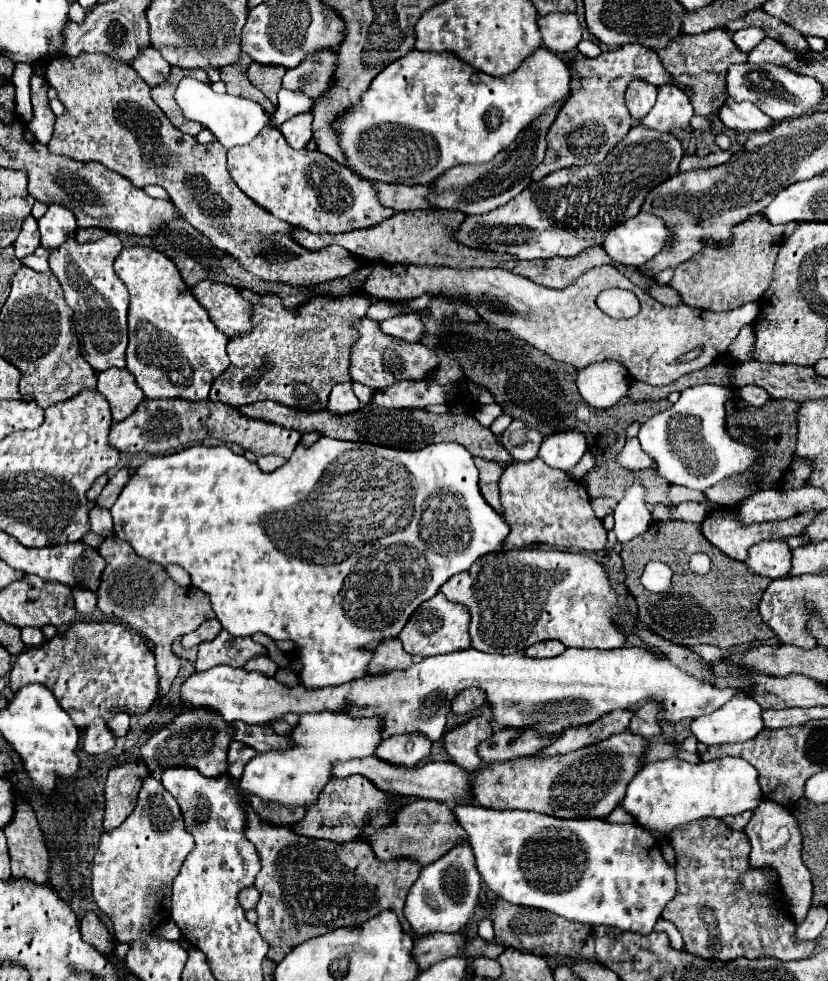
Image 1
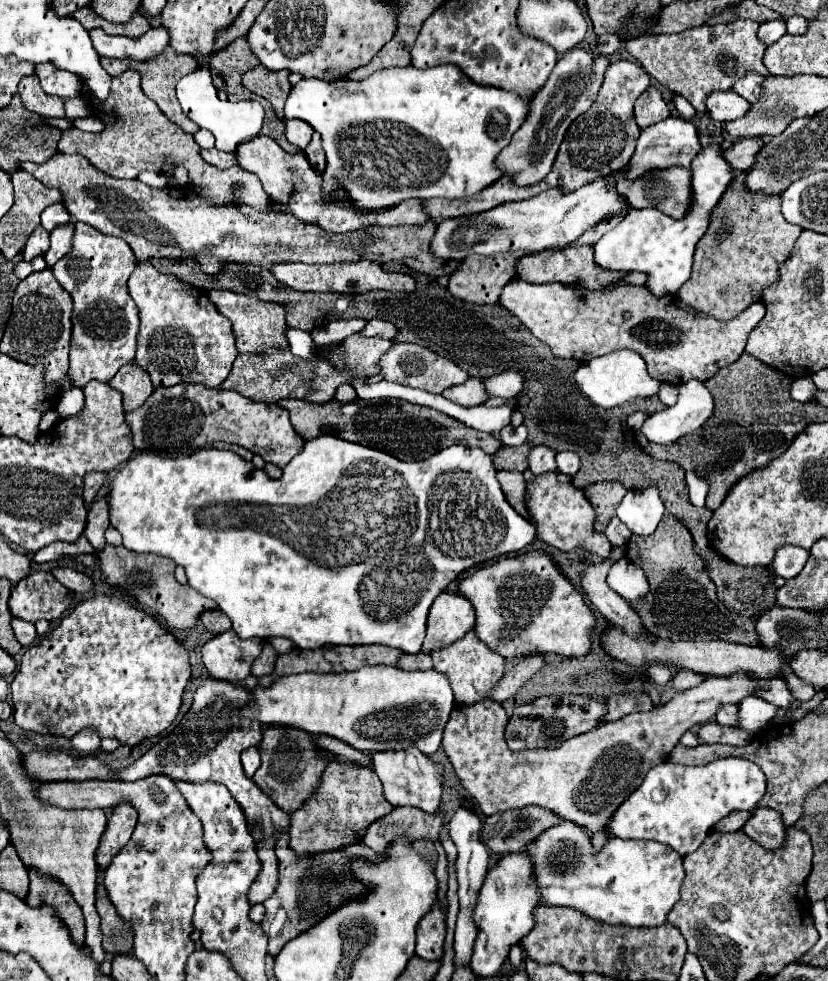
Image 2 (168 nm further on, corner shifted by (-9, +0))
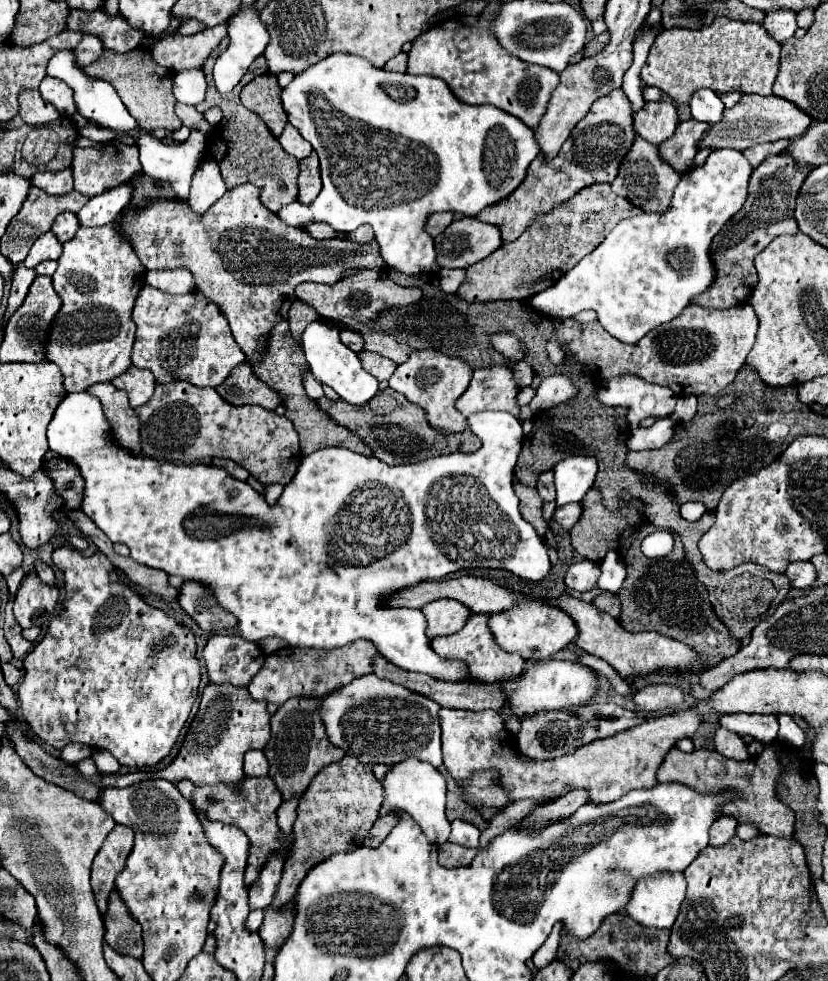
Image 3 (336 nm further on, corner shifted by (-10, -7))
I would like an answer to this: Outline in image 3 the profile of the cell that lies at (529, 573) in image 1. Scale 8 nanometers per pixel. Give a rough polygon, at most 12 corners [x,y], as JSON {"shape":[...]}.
{"shape":[[539,601],[493,613],[501,649],[547,659],[577,637],[569,615]]}

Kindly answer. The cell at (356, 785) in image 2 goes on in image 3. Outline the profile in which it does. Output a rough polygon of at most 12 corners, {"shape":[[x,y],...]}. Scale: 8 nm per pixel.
{"shape":[[345,755],[323,767],[297,807],[293,855],[271,907],[305,873],[361,847],[383,785]]}

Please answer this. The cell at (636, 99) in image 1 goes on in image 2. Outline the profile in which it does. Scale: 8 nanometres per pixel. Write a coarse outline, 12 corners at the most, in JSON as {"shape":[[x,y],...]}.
{"shape":[[650,86],[634,104],[636,124],[652,126],[670,116],[662,92]]}

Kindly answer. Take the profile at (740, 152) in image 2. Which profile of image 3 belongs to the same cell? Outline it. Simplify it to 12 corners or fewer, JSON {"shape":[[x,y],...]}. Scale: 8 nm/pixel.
{"shape":[[789,139],[755,145],[745,149],[745,157],[753,167],[769,155],[779,155],[787,149]]}

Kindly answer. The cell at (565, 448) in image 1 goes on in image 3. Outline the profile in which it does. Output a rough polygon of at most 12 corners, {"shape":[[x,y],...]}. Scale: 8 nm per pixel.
{"shape":[[571,455],[555,467],[557,505],[581,501],[597,459]]}

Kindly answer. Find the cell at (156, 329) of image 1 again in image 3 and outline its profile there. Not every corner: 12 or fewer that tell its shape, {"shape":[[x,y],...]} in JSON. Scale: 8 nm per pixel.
{"shape":[[143,285],[131,361],[217,387],[245,361],[201,291]]}

